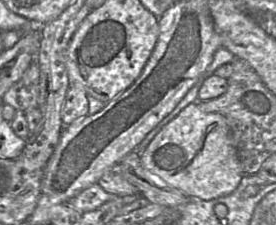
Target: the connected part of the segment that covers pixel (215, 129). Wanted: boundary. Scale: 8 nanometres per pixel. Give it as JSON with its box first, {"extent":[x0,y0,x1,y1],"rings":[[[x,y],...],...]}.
{"extent":[140,102,245,200],"rings":[[[197,102],[188,104],[168,122],[140,152],[140,159],[148,171],[156,174],[169,185],[189,197],[202,200],[212,200],[231,194],[245,175],[226,119],[218,113],[203,111]]]}

